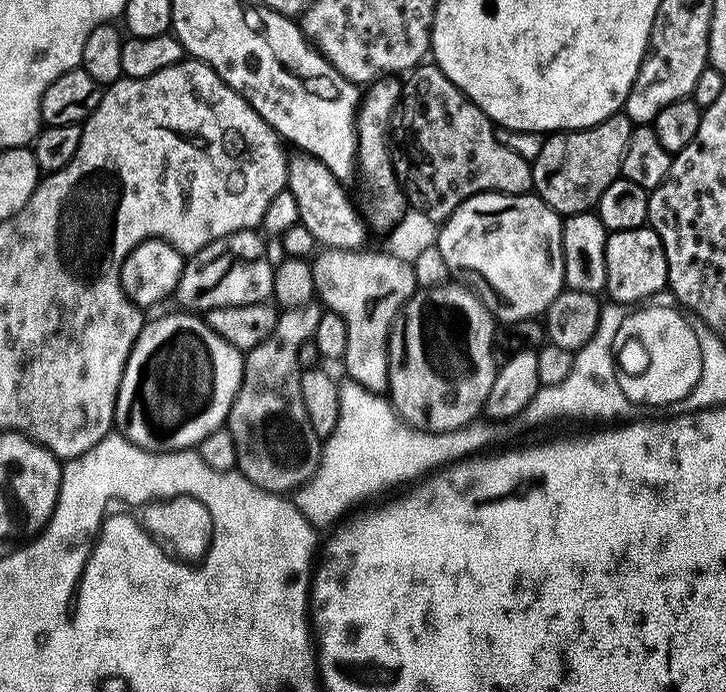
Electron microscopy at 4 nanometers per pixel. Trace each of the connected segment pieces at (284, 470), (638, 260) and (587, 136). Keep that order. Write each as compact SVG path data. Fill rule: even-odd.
M316 302L283 309L276 317L270 338L244 356L242 382L228 411L226 427L234 438L236 468L254 486L267 492L295 493L311 480L320 465L322 438L314 434L314 426L306 418L298 349L318 330L321 311L321 305Z
M647 226L634 230L609 232L606 242L606 292L617 304L636 306L641 302L651 301L660 291L665 291L668 282L668 267L666 266L666 250L662 250L662 242L658 234Z
M617 114L589 128L551 133L545 139L538 158L531 161L535 195L545 200L561 217L595 209L606 186L620 176L626 142L630 142L633 127L629 116Z

